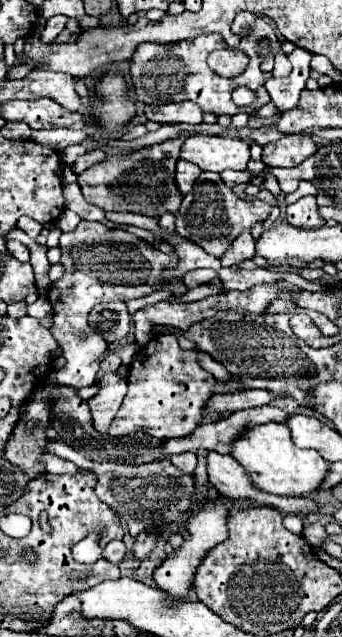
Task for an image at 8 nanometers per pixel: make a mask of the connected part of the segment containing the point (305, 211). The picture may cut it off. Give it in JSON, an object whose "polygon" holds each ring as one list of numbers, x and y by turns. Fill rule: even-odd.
{"polygon":[[302,197,300,201,286,207,286,219,290,225,298,229,318,229,326,225,326,221,318,215,316,197]]}

